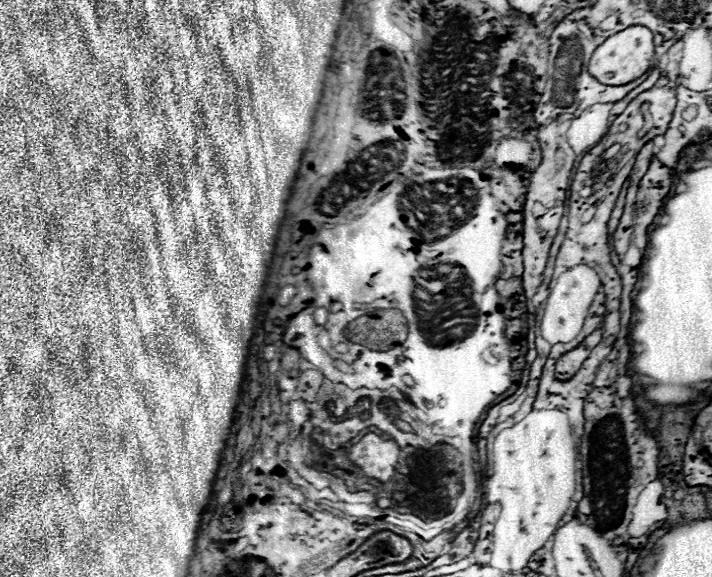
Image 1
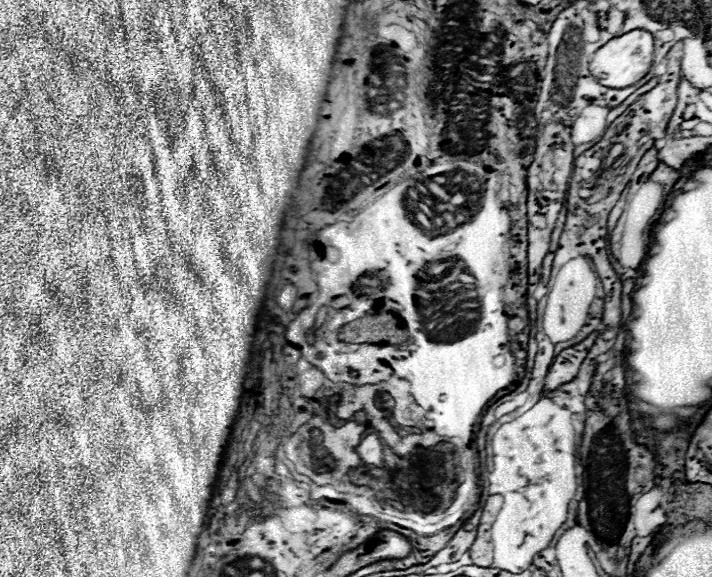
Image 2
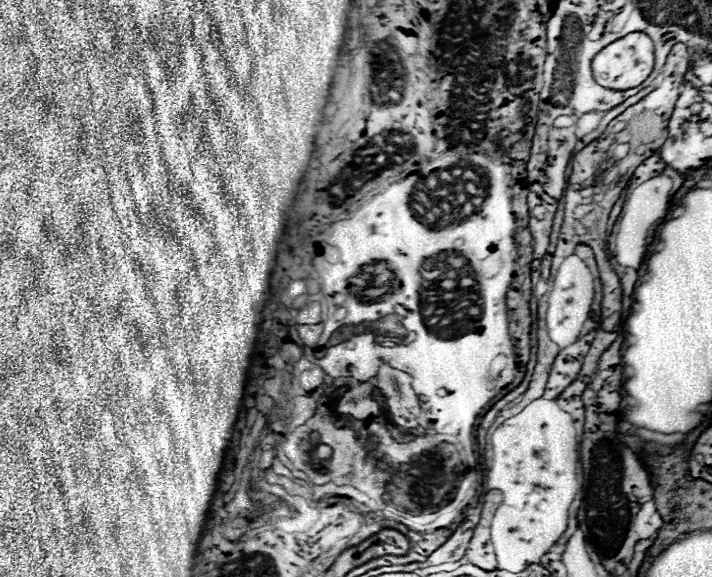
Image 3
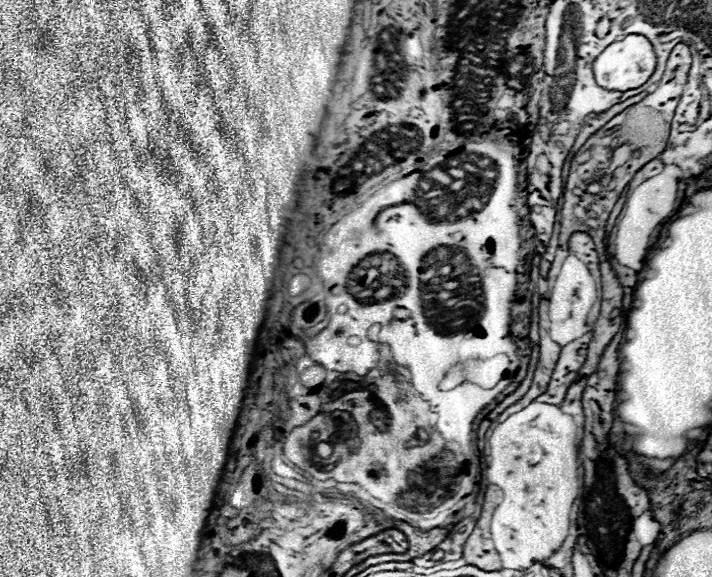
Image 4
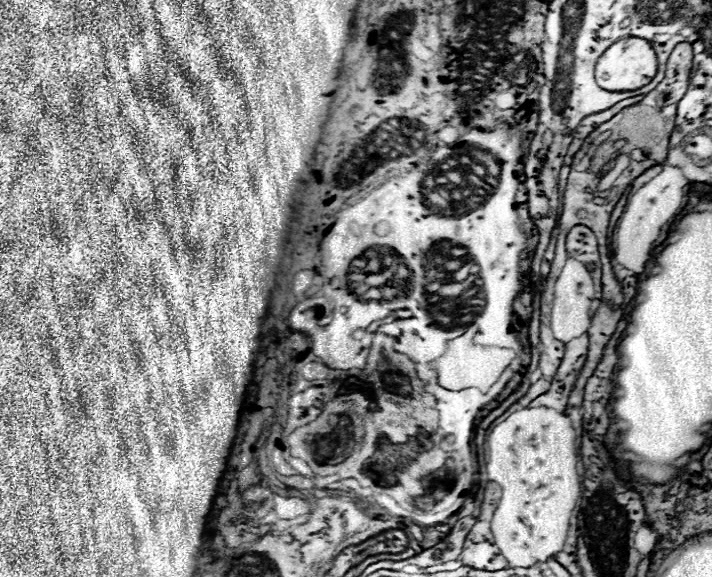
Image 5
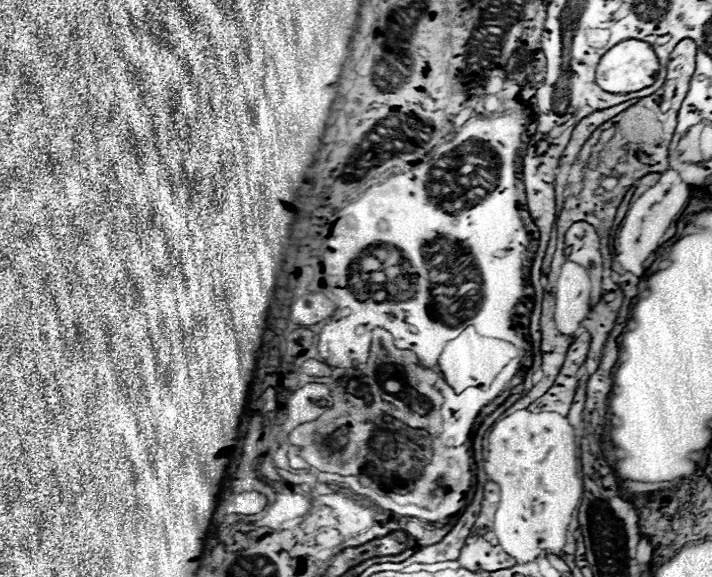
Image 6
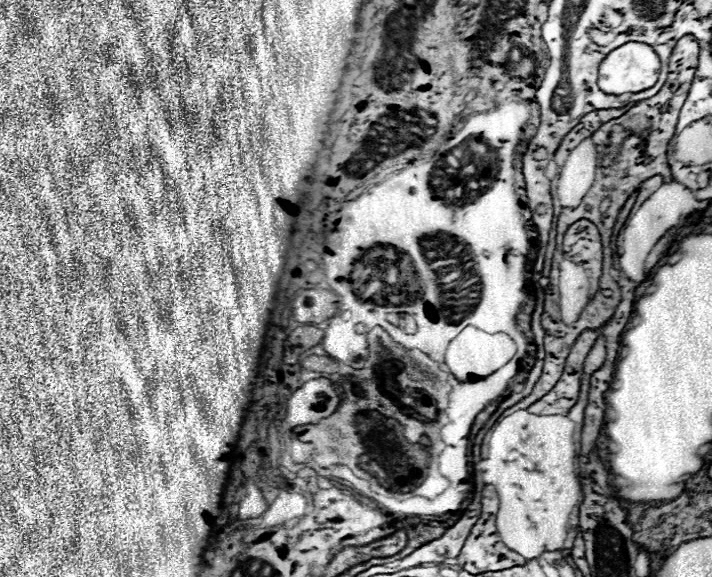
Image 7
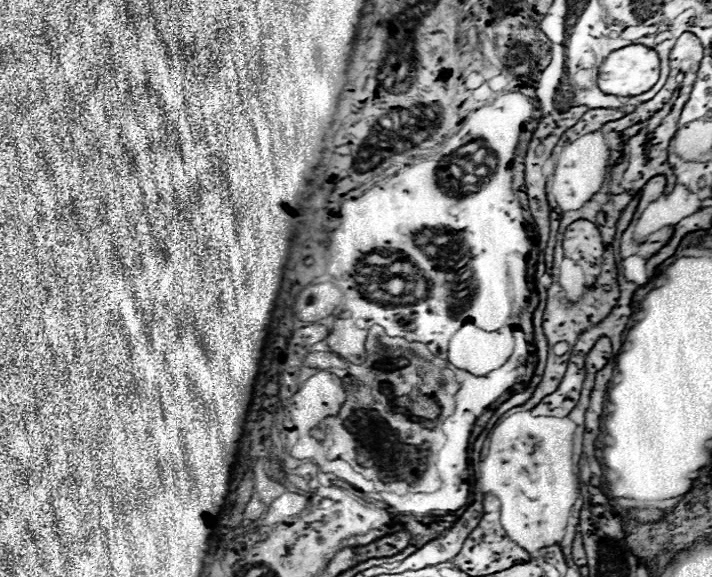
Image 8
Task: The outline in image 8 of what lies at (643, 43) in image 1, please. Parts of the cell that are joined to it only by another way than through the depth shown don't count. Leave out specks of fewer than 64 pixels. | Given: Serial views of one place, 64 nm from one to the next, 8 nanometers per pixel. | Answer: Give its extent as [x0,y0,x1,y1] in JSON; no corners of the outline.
[598,44,660,96]

